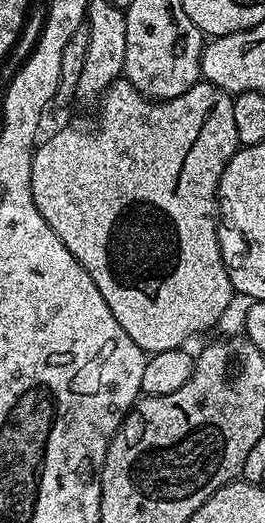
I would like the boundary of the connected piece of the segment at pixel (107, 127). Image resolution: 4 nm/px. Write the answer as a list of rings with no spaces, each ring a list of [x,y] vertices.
[[[125,78],[115,80],[97,99],[98,115],[94,122],[74,122],[63,130],[58,130],[50,139],[37,143],[32,160],[32,200],[36,200],[36,208],[40,208],[40,216],[48,220],[48,228],[64,240],[64,248],[76,256],[76,260],[92,276],[92,284],[100,288],[100,296],[104,296],[104,304],[112,308],[112,316],[116,316],[120,328],[132,336],[132,340],[147,355],[169,350],[181,350],[187,345],[189,338],[202,334],[216,325],[226,314],[230,301],[236,298],[236,291],[226,271],[226,265],[218,243],[218,185],[220,176],[232,160],[232,156],[240,143],[236,136],[236,116],[234,115],[234,98],[228,91],[222,90],[216,84],[199,80],[188,92],[175,98],[147,100],[141,97],[136,87]]]

